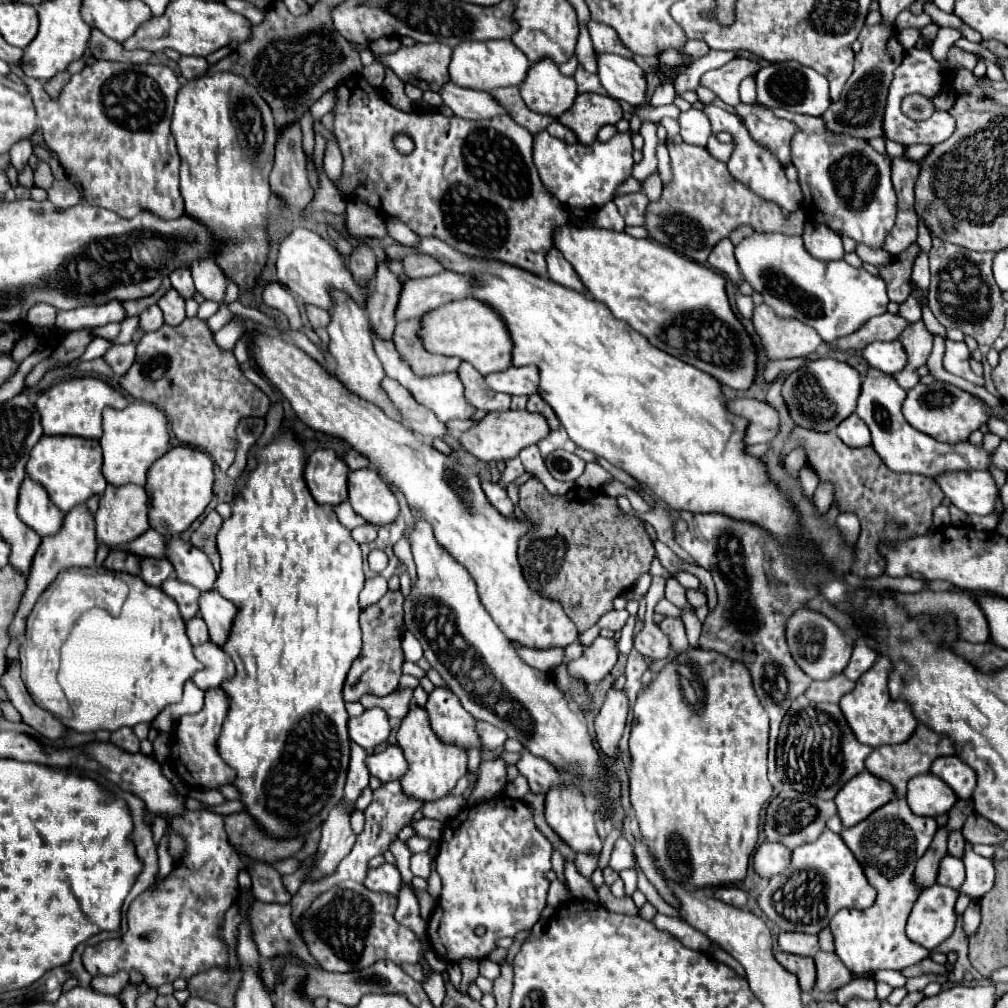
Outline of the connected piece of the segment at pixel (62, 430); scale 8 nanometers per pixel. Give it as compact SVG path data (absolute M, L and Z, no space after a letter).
M79 377L79 379L67 379L45 393L41 393L35 401L41 425L45 435L77 435L85 439L99 439L101 437L101 411L105 405L111 405L115 409L125 409L129 401L111 385L97 377Z

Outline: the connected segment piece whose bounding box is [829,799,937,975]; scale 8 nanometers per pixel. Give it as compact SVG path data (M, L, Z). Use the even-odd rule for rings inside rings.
M893 799L893 803L883 805L869 819L841 831L845 845L853 851L869 883L877 889L877 899L869 909L841 909L829 925L835 939L835 953L853 975L879 969L901 971L929 957L925 947L907 939L905 923L919 897L919 889L913 885L913 869L931 845L935 831L935 819L915 815L905 799Z

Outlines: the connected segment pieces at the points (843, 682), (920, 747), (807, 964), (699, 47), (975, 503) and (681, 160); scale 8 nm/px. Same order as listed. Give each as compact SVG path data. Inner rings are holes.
M835 675L827 681L813 681L807 689L805 697L809 701L827 701L827 703L839 703L843 695L847 695L855 687L853 681L849 681L845 675Z
M919 723L919 727L915 729L915 733L911 735L909 741L899 743L899 745L881 745L881 747L873 749L873 753L867 757L865 765L867 765L869 773L873 773L873 775L877 775L881 779L887 779L895 787L897 797L905 797L907 781L911 777L915 777L915 775L927 773L931 769L931 763L937 757L945 757L945 755L955 755L953 741L947 735L933 733L933 729L927 727L925 723Z
M775 951L775 959L799 979L799 985L801 985L803 991L813 989L813 985L815 985L815 963L813 963L811 957Z
M687 41L687 45L685 45L685 47L679 47L677 51L679 51L683 57L695 61L695 59L707 55L707 53L709 53L709 47L707 47L703 41Z
M945 471L933 479L937 481L945 497L949 497L957 509L969 515L989 515L993 511L995 499L999 497L999 489L995 487L989 471Z
M665 117L660 124L667 130L666 145L671 155L673 181L663 189L661 199L657 203L649 203L647 207L645 227L651 239L657 239L659 243L703 265L707 263L707 255L711 253L715 243L729 237L729 233L739 225L751 225L755 231L781 231L787 235L803 233L807 219L803 209L797 209L793 215L783 217L781 209L775 203L769 203L749 191L727 171L727 165L709 155L705 147L671 143L671 137L680 132L677 120Z

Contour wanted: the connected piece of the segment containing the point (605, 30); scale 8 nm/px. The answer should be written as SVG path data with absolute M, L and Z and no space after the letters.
M589 21L589 33L591 33L591 39L593 39L593 45L597 51L605 51L605 53L617 53L621 57L633 57L625 47L623 43L617 39L617 33L613 27L609 25L603 25L599 21Z

